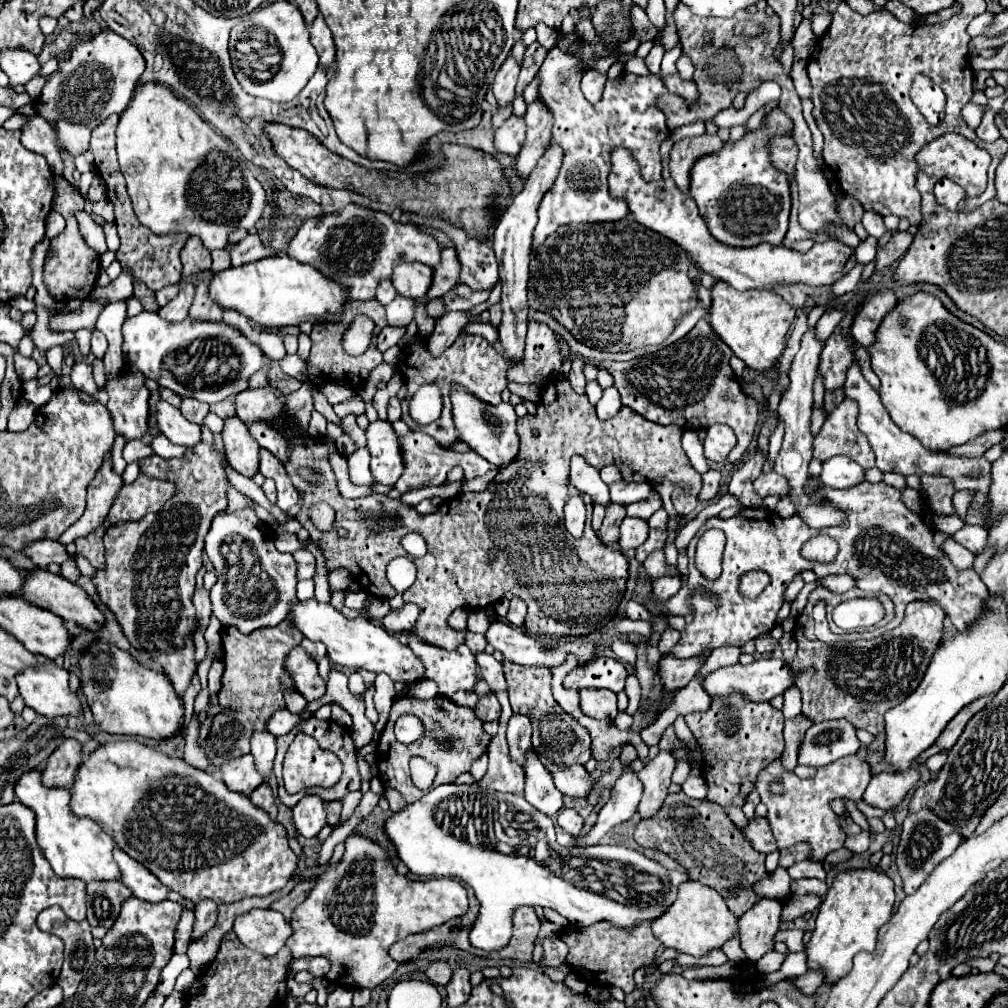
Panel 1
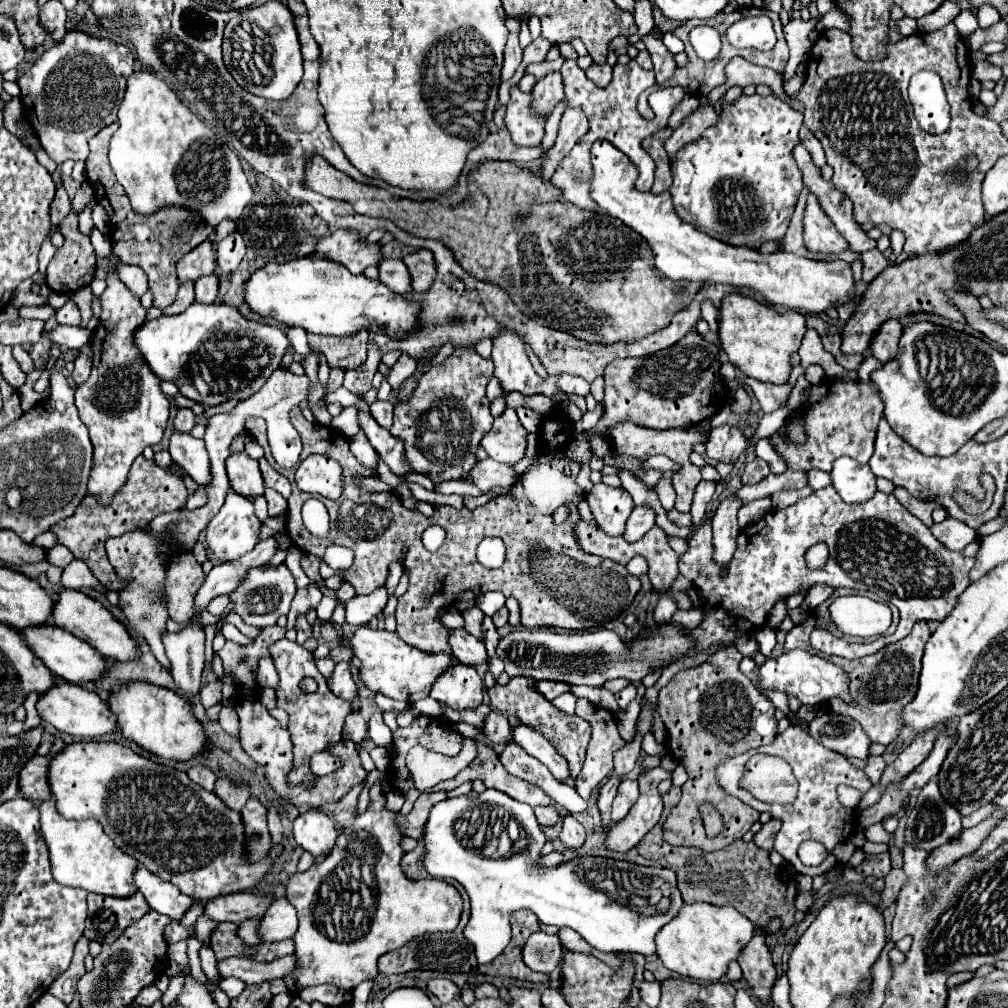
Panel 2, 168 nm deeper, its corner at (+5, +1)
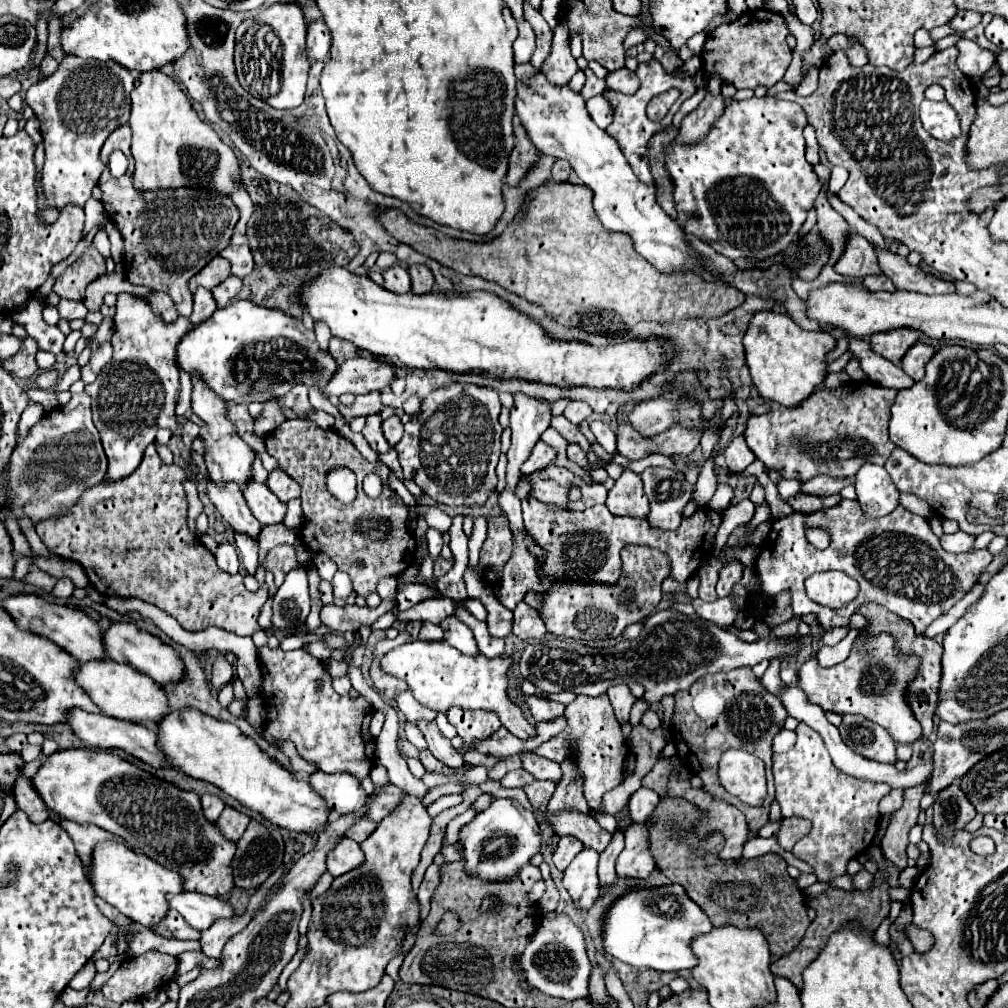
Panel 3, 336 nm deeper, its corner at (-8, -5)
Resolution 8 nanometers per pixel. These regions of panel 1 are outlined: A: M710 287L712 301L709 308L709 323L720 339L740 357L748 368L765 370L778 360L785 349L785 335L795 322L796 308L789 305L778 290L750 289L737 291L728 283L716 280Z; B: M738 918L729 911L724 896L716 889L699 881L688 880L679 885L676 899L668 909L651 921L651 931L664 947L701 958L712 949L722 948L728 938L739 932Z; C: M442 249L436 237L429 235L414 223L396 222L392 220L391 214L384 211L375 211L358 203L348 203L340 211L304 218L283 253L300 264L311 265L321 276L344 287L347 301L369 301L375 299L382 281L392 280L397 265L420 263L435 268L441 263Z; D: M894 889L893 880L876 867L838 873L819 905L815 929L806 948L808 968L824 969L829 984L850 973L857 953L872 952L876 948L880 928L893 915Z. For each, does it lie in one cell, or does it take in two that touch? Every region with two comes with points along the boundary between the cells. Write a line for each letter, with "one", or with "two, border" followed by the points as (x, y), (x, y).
A: one
B: one
C: one
D: one

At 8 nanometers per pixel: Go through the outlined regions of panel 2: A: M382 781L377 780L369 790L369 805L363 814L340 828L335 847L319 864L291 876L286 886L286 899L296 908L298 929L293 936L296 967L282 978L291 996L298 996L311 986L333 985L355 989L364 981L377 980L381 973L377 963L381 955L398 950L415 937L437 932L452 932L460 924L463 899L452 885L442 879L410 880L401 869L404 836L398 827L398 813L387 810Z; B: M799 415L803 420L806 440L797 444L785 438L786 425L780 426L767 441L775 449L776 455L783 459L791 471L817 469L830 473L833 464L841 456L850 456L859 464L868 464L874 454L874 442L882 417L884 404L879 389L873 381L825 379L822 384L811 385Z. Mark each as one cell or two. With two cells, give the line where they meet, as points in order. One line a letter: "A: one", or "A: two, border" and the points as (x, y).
A: one
B: one

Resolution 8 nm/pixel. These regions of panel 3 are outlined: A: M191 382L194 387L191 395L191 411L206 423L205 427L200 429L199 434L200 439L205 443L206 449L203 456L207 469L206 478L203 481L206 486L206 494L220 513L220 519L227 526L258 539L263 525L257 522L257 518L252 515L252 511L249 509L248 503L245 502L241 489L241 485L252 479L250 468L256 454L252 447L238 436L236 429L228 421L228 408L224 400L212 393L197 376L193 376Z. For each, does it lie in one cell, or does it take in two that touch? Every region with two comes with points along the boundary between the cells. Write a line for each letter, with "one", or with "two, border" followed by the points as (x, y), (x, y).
A: two, border (208, 472), (208, 475), (218, 483), (223, 480), (233, 480), (240, 485)

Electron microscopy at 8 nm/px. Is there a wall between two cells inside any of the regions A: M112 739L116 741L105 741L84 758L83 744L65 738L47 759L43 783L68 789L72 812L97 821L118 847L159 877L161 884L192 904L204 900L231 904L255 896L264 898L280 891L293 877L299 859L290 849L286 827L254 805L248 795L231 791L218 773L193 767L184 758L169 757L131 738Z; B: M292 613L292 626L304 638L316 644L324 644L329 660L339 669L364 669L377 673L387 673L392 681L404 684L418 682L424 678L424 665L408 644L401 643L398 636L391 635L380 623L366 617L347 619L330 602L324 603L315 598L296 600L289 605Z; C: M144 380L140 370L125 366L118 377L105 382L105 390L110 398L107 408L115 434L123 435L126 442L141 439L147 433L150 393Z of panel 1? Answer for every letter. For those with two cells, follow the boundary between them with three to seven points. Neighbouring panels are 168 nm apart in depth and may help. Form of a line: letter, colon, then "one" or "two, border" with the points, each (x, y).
A: two, border (83, 757), (77, 773), (70, 789)
B: one
C: one

